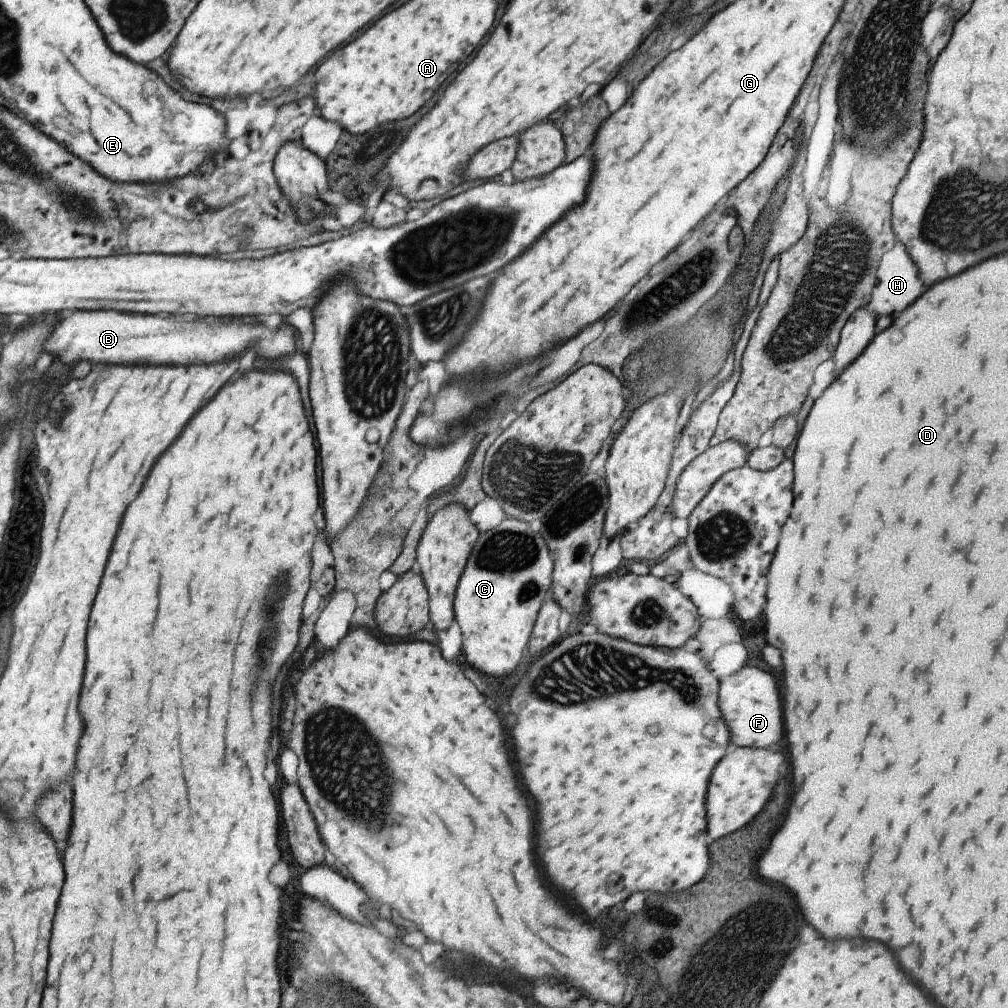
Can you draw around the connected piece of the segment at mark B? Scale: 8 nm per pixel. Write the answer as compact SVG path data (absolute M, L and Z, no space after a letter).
M72 312L68 318L62 318L60 320L60 328L56 326L54 332L50 334L48 342L46 342L46 351L52 352L56 358L60 358L64 364L72 364L76 360L90 360L94 364L102 364L102 362L112 362L112 364L212 364L212 362L218 362L218 360L224 360L226 356L236 356L236 354L242 354L244 350L250 350L250 348L256 348L260 356L268 356L268 358L276 358L276 356L284 356L284 354L290 354L292 348L296 346L296 338L292 336L292 328L288 324L282 324L278 326L278 330L268 330L264 324L250 324L248 318L246 320L232 320L232 322L218 322L216 318L208 316L208 318L192 318L192 316L170 316L166 318L166 328L164 328L164 318L160 316L132 316L132 314L120 314L120 312Z

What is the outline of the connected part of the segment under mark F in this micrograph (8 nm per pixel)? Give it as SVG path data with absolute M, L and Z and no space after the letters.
M746 666L718 680L718 706L729 728L731 746L766 749L784 736L782 704L776 680L770 672Z

